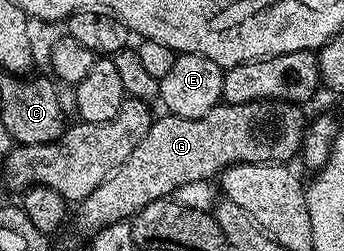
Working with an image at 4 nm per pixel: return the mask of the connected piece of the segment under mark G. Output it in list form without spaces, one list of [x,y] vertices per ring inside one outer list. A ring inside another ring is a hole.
[[[259,99],[234,105],[221,102],[206,117],[191,119],[167,113],[153,118],[146,137],[138,141],[134,153],[90,197],[79,204],[80,227],[87,233],[101,231],[106,225],[131,220],[143,207],[167,199],[190,181],[212,181],[224,168],[235,163],[283,163],[296,159],[304,140],[306,118],[295,103]]]

